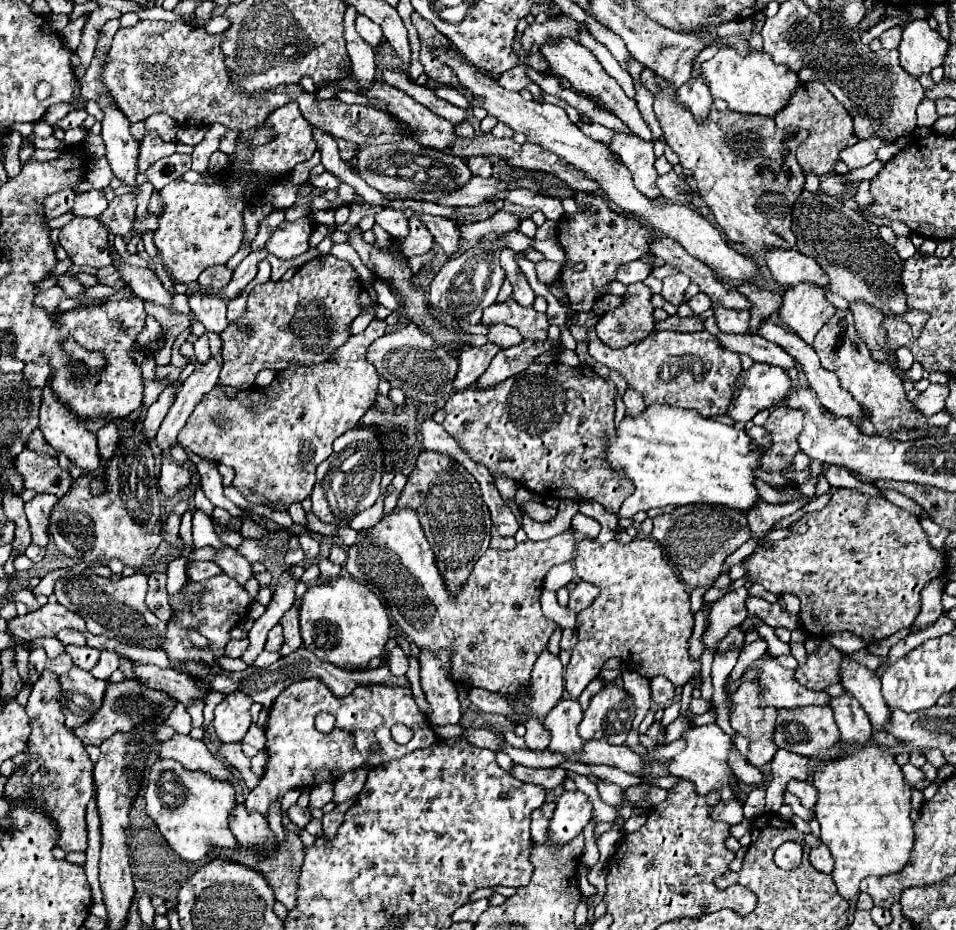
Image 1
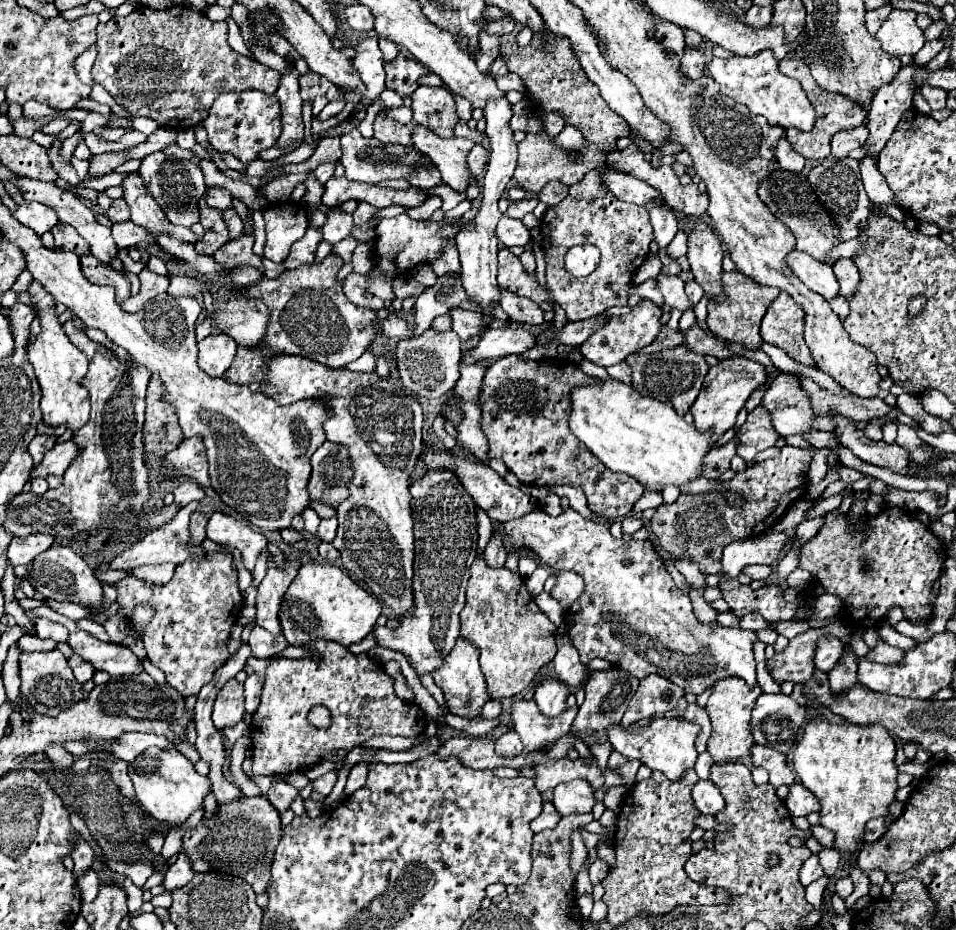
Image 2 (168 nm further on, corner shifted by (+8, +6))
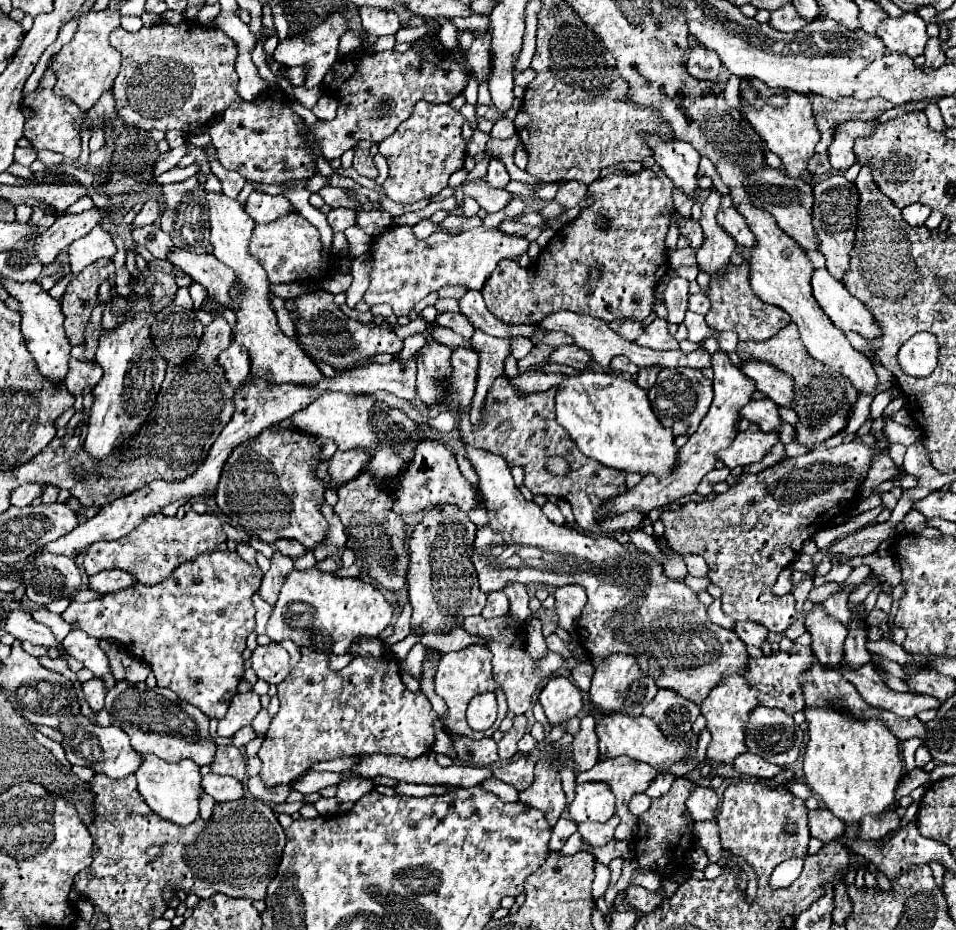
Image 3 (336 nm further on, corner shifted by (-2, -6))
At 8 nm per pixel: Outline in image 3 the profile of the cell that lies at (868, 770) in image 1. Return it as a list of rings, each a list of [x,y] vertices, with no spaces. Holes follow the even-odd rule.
[[[805,708],[809,742],[803,756],[803,776],[811,792],[845,822],[859,824],[863,816],[881,816],[895,806],[895,792],[903,780],[899,740],[879,720],[855,720],[833,708]]]

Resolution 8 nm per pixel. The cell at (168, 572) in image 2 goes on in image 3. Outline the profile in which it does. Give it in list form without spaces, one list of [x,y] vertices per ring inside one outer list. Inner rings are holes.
[[[189,510],[179,520],[175,516],[169,518],[159,512],[147,518],[143,524],[139,524],[135,530],[131,530],[127,536],[119,540],[111,540],[111,542],[103,540],[103,542],[91,544],[83,556],[83,568],[87,574],[99,574],[101,570],[111,570],[111,568],[127,570],[135,574],[135,578],[141,584],[153,586],[169,578],[171,572],[181,564],[195,560],[203,552],[217,550],[217,544],[225,540],[227,536],[221,528],[221,522],[211,514],[197,514]]]

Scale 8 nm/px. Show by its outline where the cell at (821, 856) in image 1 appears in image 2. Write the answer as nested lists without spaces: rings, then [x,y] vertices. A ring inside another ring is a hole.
[[[811,856],[811,858],[803,864],[801,874],[799,874],[799,880],[801,880],[801,884],[807,888],[813,880],[817,880],[817,878],[821,878],[821,876],[823,876],[823,868],[821,868],[821,864],[819,864],[819,858],[817,858],[817,856]]]

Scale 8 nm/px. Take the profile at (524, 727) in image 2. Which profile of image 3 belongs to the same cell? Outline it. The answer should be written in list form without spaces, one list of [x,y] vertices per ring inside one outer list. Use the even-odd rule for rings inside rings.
[[[551,758],[537,760],[535,766],[535,778],[531,786],[519,792],[521,802],[527,802],[529,806],[535,806],[547,814],[547,820],[551,826],[559,820],[561,812],[565,810],[565,792],[561,786],[559,770],[553,766]]]

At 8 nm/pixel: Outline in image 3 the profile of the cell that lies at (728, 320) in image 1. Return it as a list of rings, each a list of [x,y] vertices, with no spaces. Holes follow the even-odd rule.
[[[713,190],[703,204],[703,216],[701,216],[701,226],[703,226],[703,246],[697,250],[697,266],[701,272],[707,272],[709,276],[723,278],[727,264],[731,262],[731,254],[735,252],[735,240],[715,222],[715,214],[721,206],[721,194]]]

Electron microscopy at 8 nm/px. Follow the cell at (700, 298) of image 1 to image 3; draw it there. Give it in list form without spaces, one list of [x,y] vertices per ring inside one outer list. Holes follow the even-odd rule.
[[[703,292],[689,296],[689,310],[691,312],[697,312],[697,314],[705,316],[709,312],[709,308],[711,308],[711,302],[709,302],[709,298]]]

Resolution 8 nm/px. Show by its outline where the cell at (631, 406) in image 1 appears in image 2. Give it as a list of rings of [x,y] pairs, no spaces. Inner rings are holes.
[[[619,362],[619,364],[615,364],[615,366],[609,366],[609,368],[607,368],[607,374],[609,374],[611,378],[617,378],[617,380],[623,380],[623,382],[631,384],[631,370],[629,370],[627,362]]]

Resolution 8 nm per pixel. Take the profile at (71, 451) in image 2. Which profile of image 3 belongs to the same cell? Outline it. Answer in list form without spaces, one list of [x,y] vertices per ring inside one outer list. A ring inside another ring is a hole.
[[[39,482],[19,486],[19,488],[11,494],[11,504],[15,504],[15,506],[27,506],[27,504],[31,504],[35,498],[39,498],[39,496],[43,494],[45,486],[47,486],[47,484],[39,484]]]

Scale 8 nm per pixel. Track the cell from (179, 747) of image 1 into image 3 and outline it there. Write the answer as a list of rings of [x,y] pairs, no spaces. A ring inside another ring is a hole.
[[[63,714],[61,716],[61,726],[59,730],[65,734],[65,742],[63,748],[67,752],[67,760],[71,764],[79,764],[79,766],[87,766],[95,772],[107,774],[111,778],[127,778],[131,774],[137,772],[137,768],[143,764],[143,754],[135,752],[129,742],[125,740],[123,730],[119,730],[119,726],[93,726],[87,718],[83,718],[83,714],[65,718],[71,714]]]

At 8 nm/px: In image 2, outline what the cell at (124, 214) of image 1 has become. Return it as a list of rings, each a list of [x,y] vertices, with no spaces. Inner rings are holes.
[[[123,198],[115,200],[111,210],[107,212],[107,216],[109,216],[111,222],[125,222],[125,220],[129,220],[129,206],[127,206],[127,202]]]

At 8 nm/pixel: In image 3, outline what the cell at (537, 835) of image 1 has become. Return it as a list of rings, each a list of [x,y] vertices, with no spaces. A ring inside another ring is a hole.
[[[559,818],[557,824],[553,826],[553,834],[551,834],[551,840],[549,840],[549,850],[561,850],[565,840],[577,830],[577,824],[571,822],[569,818]]]

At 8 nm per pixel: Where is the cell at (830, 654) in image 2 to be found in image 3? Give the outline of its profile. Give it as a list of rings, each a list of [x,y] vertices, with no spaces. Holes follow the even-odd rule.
[[[817,604],[813,612],[807,616],[805,628],[813,636],[811,648],[817,660],[825,668],[837,668],[839,662],[843,660],[843,644],[847,638],[847,628],[839,620],[827,616],[821,604]]]

